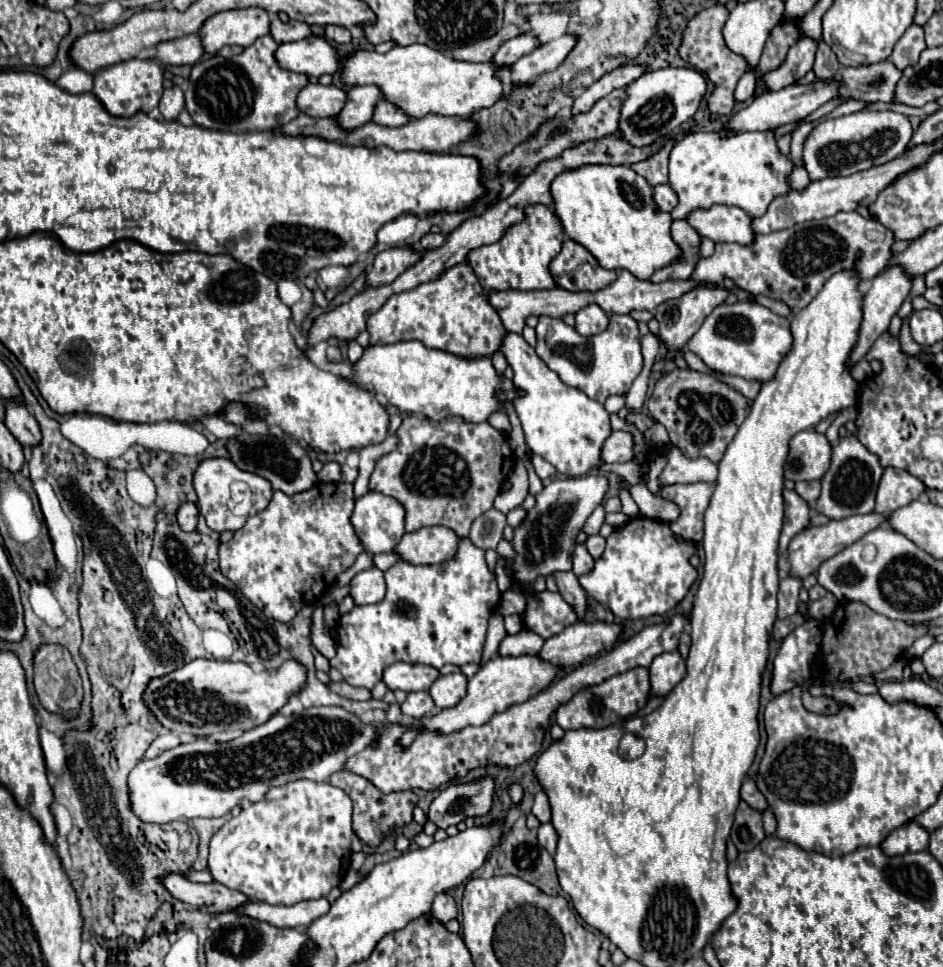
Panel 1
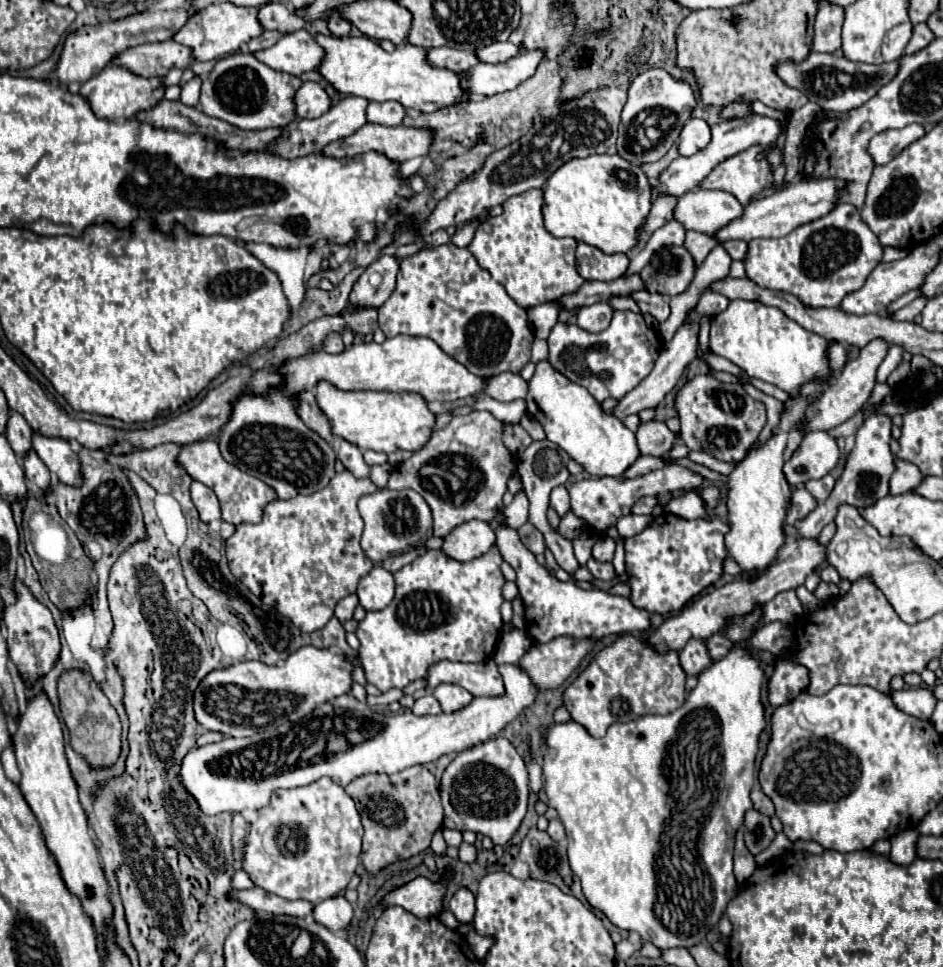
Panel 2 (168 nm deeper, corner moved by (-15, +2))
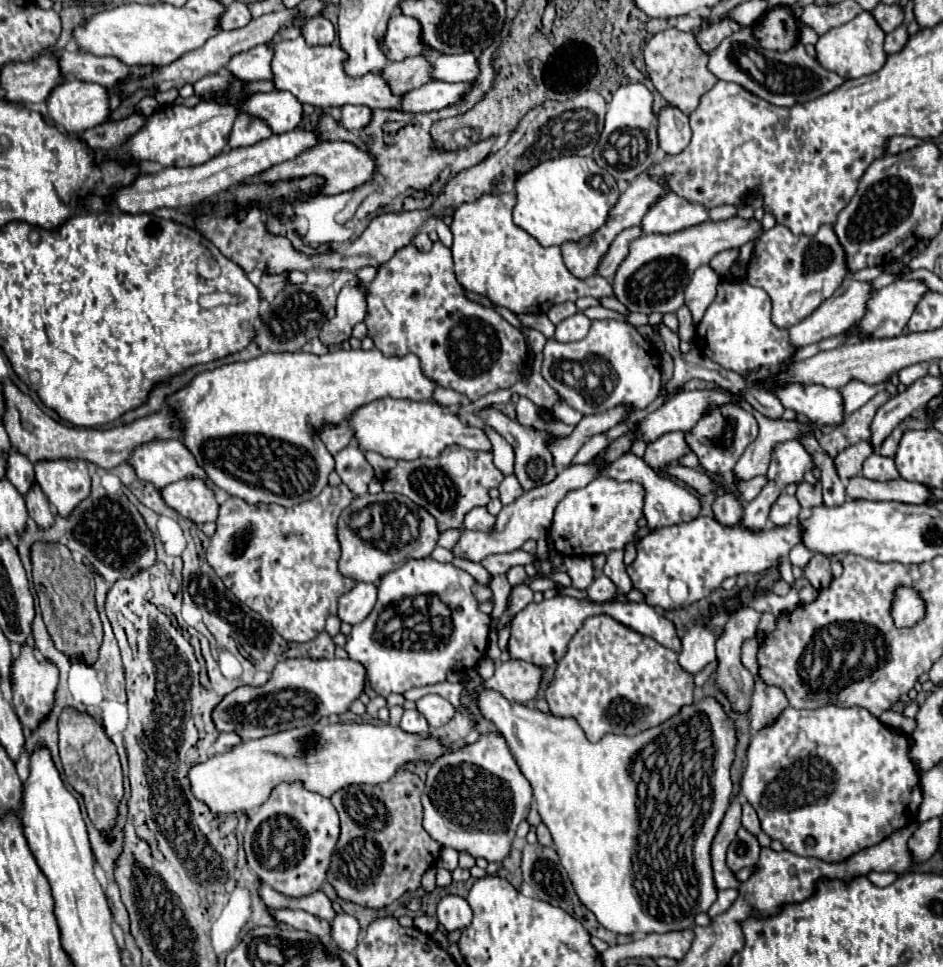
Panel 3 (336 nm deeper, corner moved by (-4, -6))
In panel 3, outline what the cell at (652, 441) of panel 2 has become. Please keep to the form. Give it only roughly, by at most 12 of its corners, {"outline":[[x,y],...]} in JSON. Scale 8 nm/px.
{"outline":[[686,432],[650,442],[644,462],[662,468],[690,452]]}

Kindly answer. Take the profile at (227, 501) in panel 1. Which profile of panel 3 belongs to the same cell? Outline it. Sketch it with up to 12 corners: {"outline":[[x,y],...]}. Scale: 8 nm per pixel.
{"outline":[[174,438],[138,444],[128,456],[140,480],[162,488],[204,470]]}

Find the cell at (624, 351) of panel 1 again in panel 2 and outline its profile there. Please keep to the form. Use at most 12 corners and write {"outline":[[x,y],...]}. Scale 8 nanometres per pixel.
{"outline":[[617,310],[599,334],[557,322],[549,362],[599,402],[651,372],[659,336]]}

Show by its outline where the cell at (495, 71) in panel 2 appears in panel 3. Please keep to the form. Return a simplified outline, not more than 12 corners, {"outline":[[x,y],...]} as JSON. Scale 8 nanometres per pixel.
{"outline":[[428,82],[402,96],[398,110],[422,114],[464,100],[468,82]]}

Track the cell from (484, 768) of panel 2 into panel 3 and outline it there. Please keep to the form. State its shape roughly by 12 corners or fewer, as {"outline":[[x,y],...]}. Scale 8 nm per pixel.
{"outline":[[500,734],[438,756],[422,826],[502,862],[532,786]]}

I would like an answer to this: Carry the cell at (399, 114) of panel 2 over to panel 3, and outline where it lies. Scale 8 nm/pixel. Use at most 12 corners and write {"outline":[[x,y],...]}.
{"outline":[[342,106],[338,124],[360,130],[372,118],[368,106]]}

